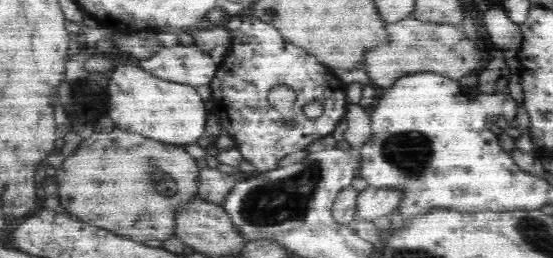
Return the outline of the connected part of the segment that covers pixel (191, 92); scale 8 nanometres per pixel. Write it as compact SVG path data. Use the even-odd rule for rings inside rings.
M139 62L115 67L103 97L106 115L118 129L176 145L196 143L203 136L203 123L209 114L208 104L201 99L195 86L163 79L143 69Z

